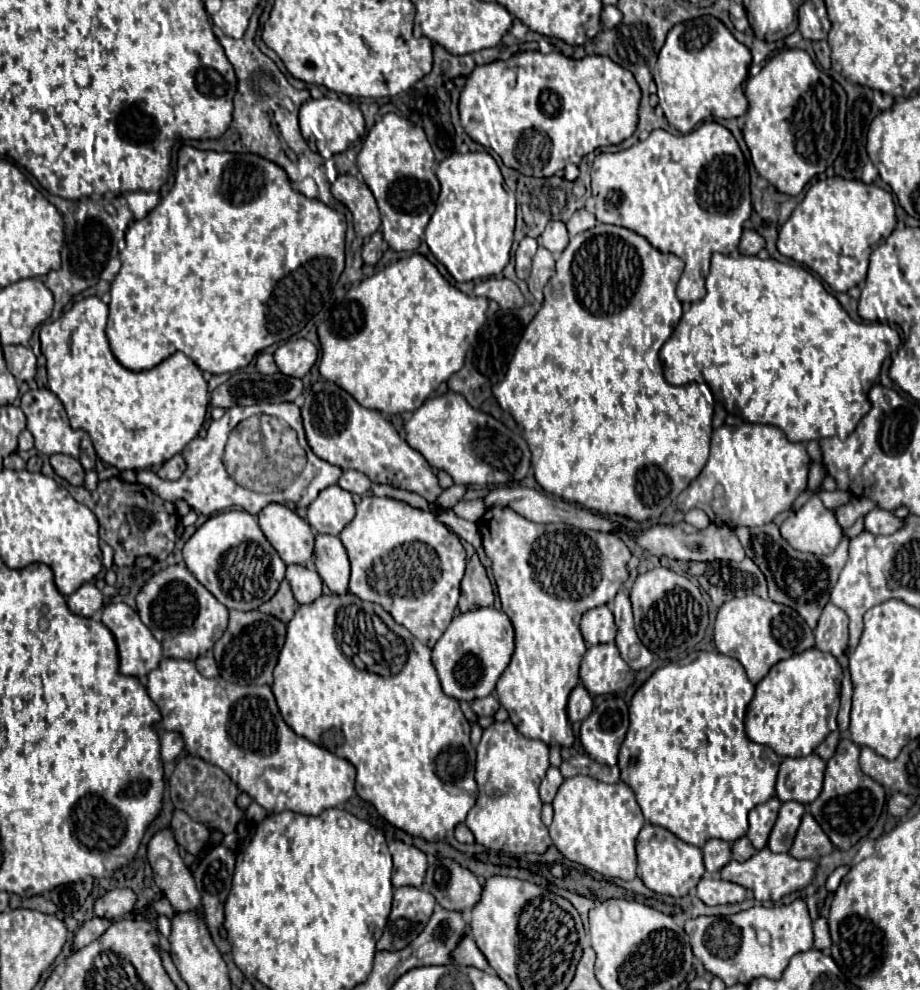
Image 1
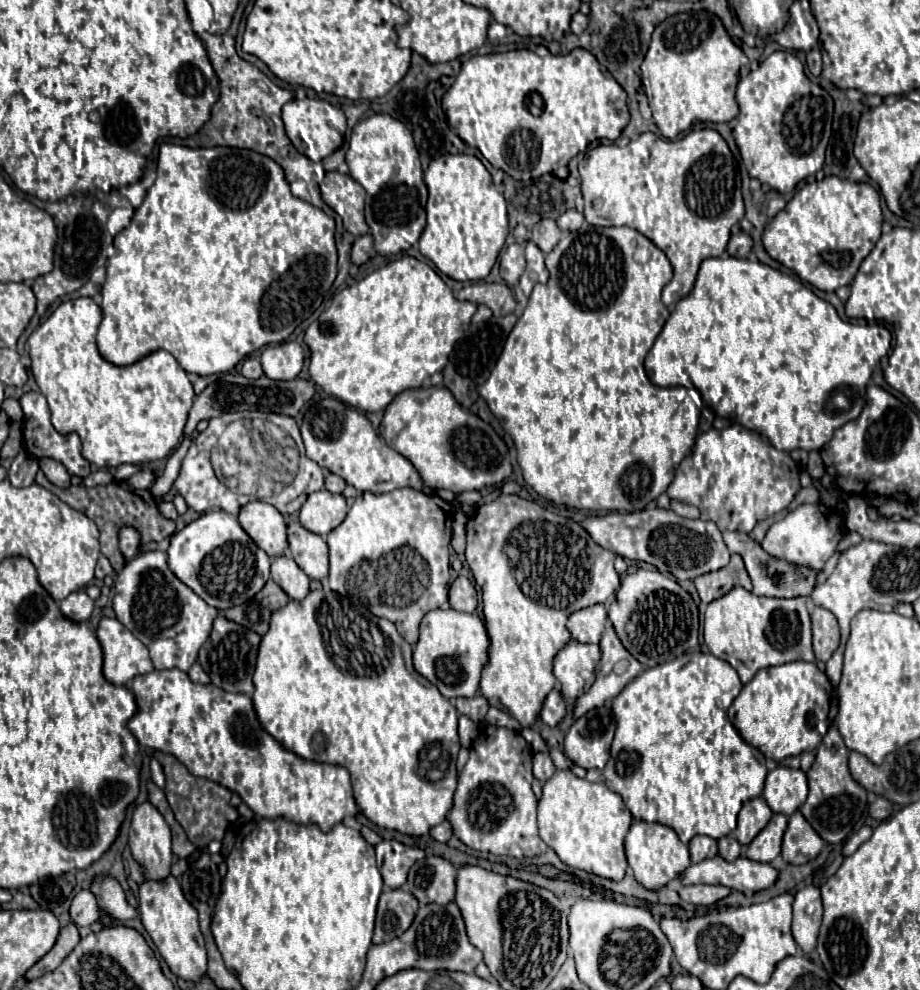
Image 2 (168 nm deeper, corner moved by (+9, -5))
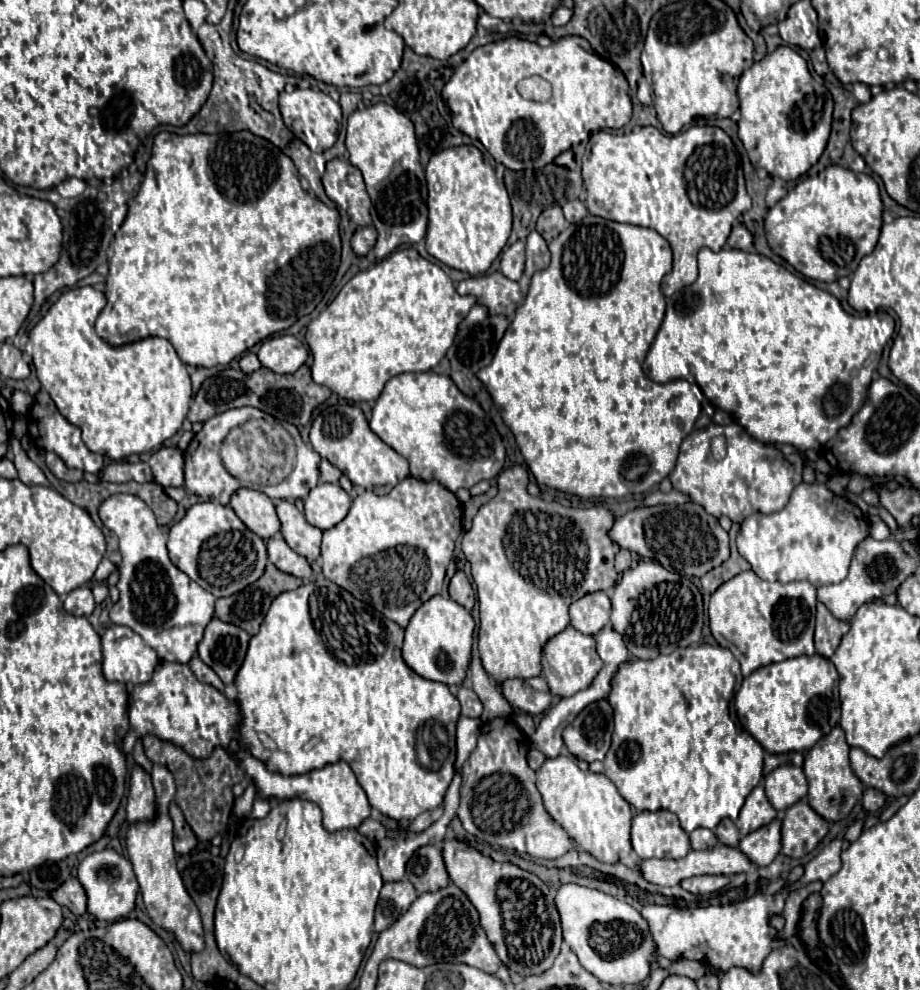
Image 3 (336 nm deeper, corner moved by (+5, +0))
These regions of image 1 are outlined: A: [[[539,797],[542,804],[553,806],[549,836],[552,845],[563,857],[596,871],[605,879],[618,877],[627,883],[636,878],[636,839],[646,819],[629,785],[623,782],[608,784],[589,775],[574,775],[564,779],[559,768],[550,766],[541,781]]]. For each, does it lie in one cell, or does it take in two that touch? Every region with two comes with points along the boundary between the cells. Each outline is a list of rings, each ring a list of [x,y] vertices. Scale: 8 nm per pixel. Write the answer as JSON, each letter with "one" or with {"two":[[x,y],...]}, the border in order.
{"A":{"two":[[564,779],[552,799],[552,804]]}}

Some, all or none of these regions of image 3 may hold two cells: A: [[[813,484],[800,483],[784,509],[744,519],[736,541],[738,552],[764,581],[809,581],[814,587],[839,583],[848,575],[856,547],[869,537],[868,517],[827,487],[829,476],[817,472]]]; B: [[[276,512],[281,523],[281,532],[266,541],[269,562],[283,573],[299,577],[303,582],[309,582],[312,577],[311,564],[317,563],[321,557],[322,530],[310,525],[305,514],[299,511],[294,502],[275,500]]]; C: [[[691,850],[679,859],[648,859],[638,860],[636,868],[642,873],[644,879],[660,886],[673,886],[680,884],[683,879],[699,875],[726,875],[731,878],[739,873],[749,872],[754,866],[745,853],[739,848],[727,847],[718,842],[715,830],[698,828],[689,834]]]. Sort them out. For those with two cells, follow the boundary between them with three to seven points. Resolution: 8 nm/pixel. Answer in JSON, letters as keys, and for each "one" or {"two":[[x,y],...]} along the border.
{"A":"one","B":{"two":[[281,532],[280,534],[285,542],[310,564]]},"C":{"two":[[719,842],[711,848],[691,850]]}}

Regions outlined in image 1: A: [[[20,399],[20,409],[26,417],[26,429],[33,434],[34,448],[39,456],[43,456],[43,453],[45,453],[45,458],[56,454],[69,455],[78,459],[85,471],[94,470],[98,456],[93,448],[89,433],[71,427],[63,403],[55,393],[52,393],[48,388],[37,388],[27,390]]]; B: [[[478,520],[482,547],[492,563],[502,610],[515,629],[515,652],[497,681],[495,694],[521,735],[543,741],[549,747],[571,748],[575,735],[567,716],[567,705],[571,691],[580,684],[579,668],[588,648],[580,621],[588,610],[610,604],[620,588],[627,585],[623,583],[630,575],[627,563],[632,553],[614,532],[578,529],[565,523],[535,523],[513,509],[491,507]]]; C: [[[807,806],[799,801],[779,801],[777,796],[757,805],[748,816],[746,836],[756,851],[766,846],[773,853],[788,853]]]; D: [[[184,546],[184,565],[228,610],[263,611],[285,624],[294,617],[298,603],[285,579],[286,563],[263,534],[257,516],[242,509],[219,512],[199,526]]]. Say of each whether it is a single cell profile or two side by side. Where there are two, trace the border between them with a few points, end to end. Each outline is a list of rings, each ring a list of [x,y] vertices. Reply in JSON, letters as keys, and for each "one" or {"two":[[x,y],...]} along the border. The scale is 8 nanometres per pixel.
{"A":"one","B":"one","C":{"two":[[782,802],[778,808],[776,821],[772,826],[766,845]]},"D":{"two":[[285,579],[280,583],[270,599],[258,610]]}}

